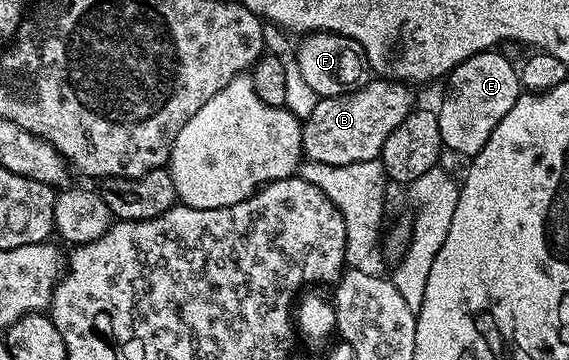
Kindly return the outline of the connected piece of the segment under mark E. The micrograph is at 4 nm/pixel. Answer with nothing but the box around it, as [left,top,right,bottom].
[437,50,521,158]

